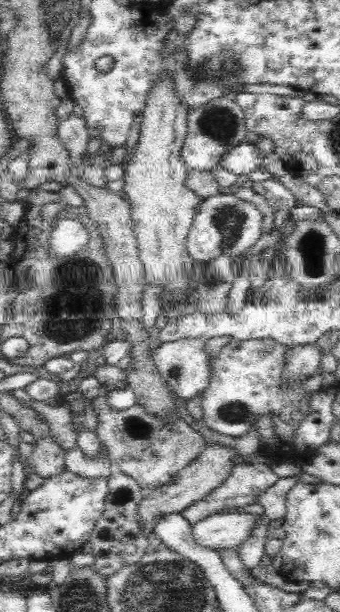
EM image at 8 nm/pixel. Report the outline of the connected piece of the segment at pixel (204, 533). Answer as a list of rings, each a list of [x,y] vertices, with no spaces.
[[[221,512],[208,515],[192,524],[191,541],[195,545],[215,550],[237,548],[249,535],[255,523],[255,514]]]

